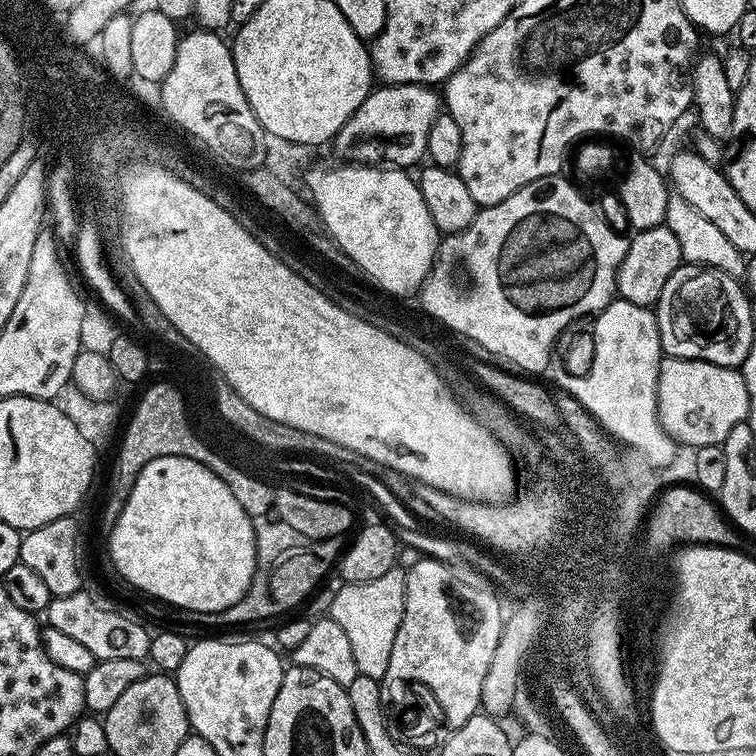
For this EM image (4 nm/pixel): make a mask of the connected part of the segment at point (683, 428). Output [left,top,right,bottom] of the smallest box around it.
[656,356,750,450]

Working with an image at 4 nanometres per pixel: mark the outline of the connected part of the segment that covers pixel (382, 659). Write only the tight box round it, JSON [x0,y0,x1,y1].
[329,567,407,681]

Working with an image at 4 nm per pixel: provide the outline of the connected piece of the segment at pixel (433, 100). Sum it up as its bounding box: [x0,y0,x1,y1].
[338,84,442,170]

